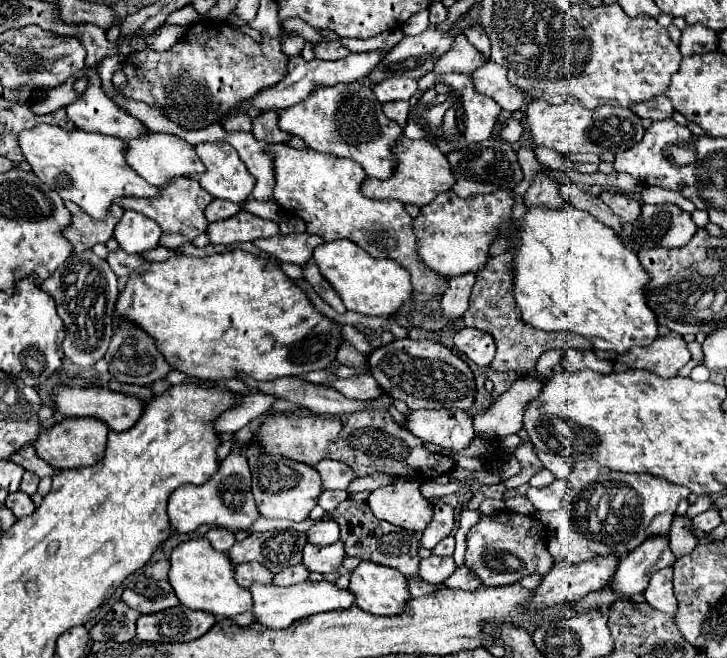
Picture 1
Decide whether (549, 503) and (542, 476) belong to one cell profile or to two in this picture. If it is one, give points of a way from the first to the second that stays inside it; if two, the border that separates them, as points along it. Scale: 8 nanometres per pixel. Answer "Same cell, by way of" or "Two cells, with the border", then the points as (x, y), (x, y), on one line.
Two cells, with the border (529, 486), (543, 488), (547, 485), (550, 485), (556, 478)

